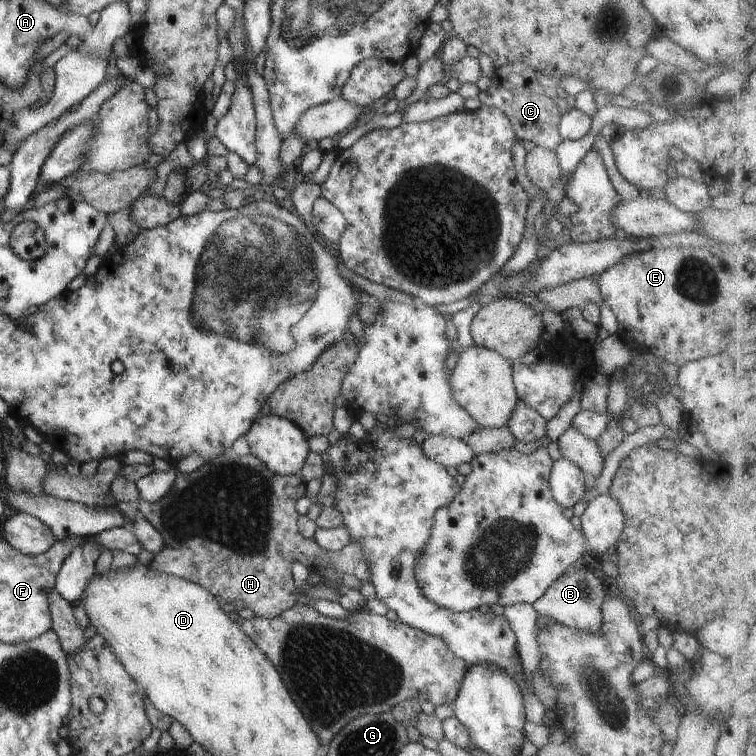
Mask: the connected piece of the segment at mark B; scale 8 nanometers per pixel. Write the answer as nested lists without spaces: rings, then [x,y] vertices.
[[[581,566],[569,568],[563,574],[560,574],[547,586],[547,590],[544,590],[543,594],[532,602],[532,605],[538,615],[557,620],[557,622],[568,627],[593,632],[599,628],[602,621],[600,605],[604,595],[601,580],[592,570]]]

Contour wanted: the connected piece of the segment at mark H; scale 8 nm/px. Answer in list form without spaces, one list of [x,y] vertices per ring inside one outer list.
[[[221,454],[217,455],[215,460],[209,460],[205,462],[203,466],[199,466],[195,472],[191,474],[181,474],[177,471],[177,476],[175,477],[174,483],[171,485],[171,488],[167,491],[167,494],[164,494],[157,502],[148,503],[147,501],[138,500],[138,514],[143,517],[147,522],[151,523],[151,526],[155,527],[155,530],[162,534],[162,539],[165,546],[154,554],[153,559],[148,564],[147,567],[153,569],[154,571],[159,571],[171,576],[176,576],[199,586],[202,586],[207,592],[210,592],[213,595],[213,598],[219,603],[221,610],[223,612],[237,612],[242,608],[248,608],[253,612],[255,617],[265,617],[273,618],[278,614],[281,614],[285,609],[292,607],[294,604],[301,602],[298,592],[296,591],[296,586],[294,585],[292,579],[291,567],[294,562],[301,563],[303,566],[312,569],[325,567],[329,565],[330,567],[335,567],[339,573],[345,573],[347,575],[354,576],[357,580],[360,580],[362,583],[370,582],[370,573],[368,572],[368,564],[363,560],[363,553],[360,552],[360,546],[357,545],[354,541],[351,541],[340,550],[336,551],[326,551],[319,547],[315,543],[314,539],[303,538],[301,533],[298,531],[296,526],[296,520],[299,516],[295,511],[295,501],[298,498],[301,498],[306,495],[305,493],[305,482],[304,480],[297,475],[278,475],[273,474],[270,470],[267,470],[267,467],[255,456],[249,454],[243,456],[231,456],[231,460],[225,460],[221,458]]]

